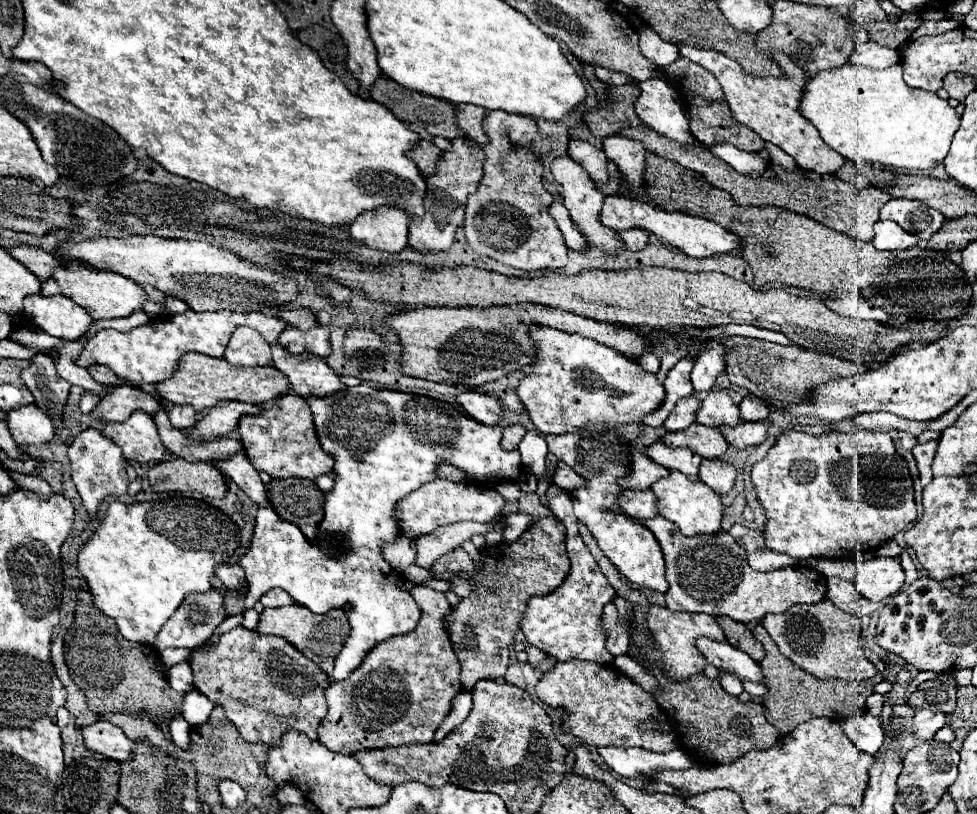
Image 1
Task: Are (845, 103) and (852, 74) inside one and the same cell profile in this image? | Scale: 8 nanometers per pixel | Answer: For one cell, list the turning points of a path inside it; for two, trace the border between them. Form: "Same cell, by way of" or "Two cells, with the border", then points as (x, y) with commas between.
Same cell, by way of (848, 90)

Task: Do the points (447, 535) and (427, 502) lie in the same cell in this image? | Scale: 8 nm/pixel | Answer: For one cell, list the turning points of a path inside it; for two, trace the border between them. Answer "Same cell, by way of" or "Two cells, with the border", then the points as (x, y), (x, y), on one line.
Two cells, with the border (402, 574), (412, 564), (415, 564), (417, 554), (415, 541), (420, 536), (435, 532), (436, 528), (461, 521), (495, 522)

